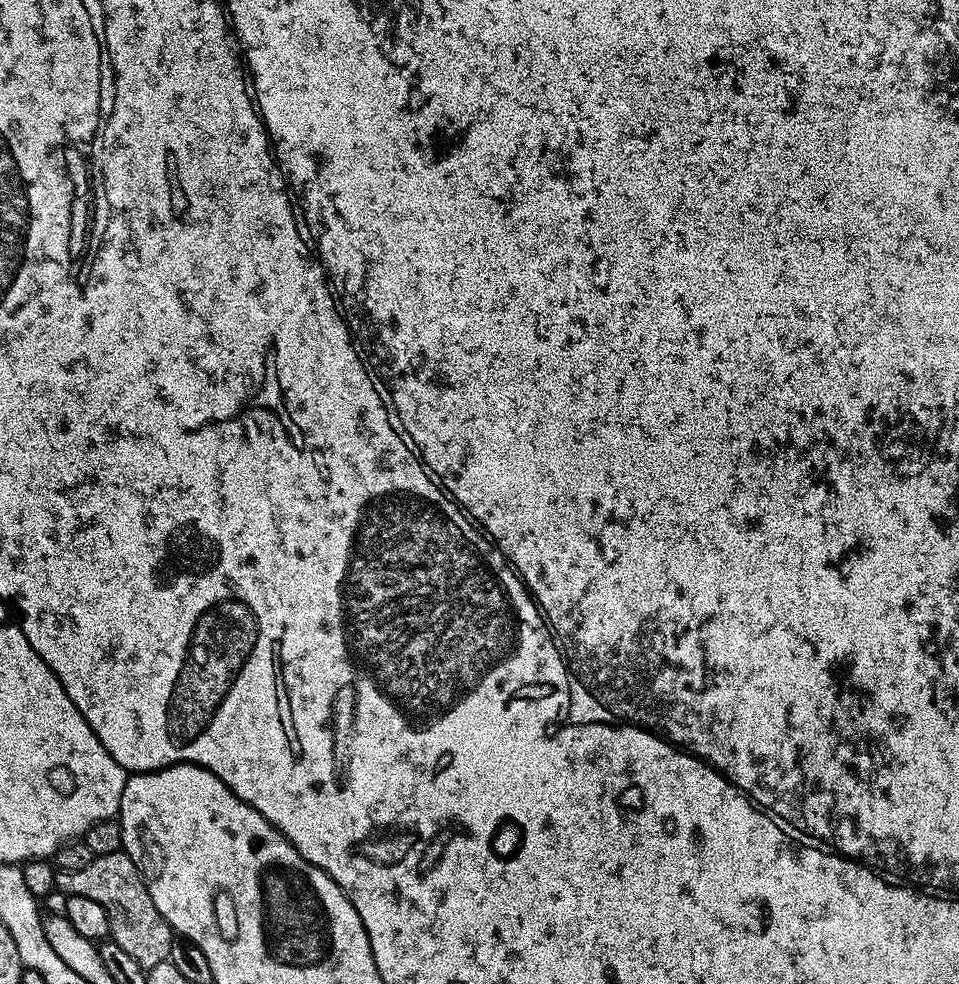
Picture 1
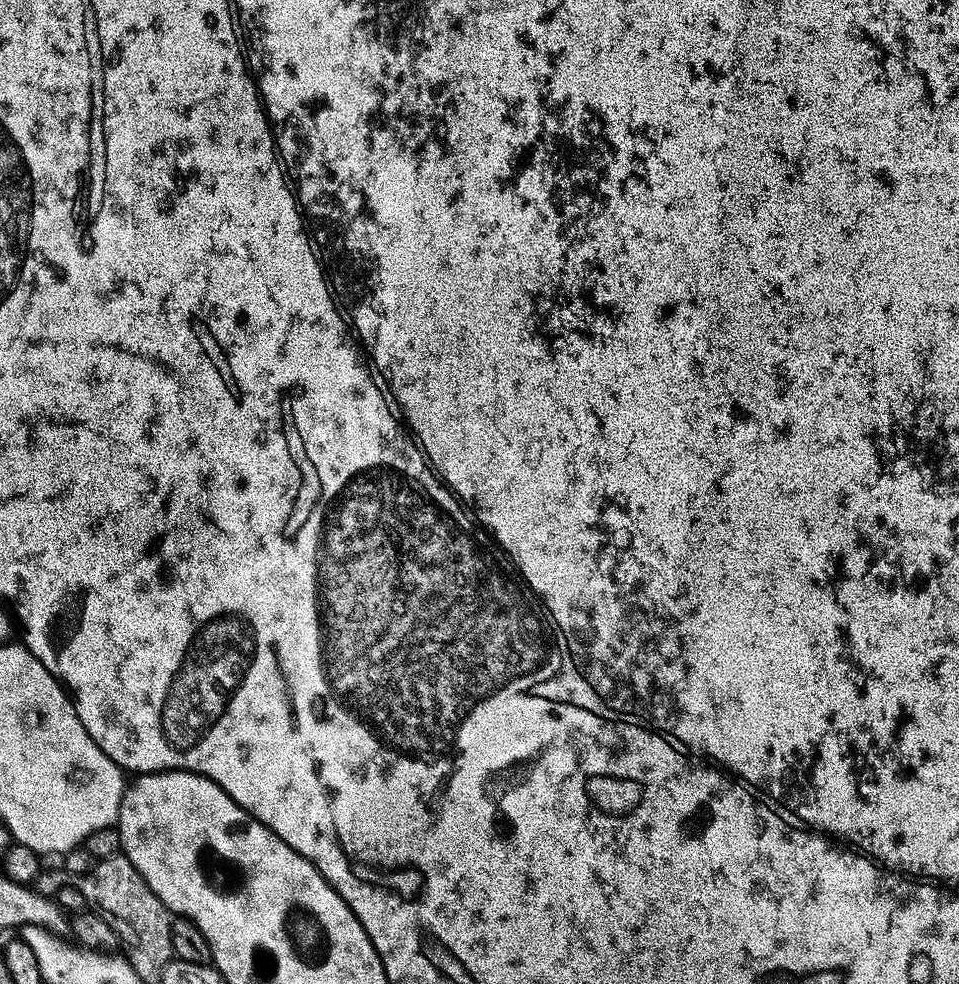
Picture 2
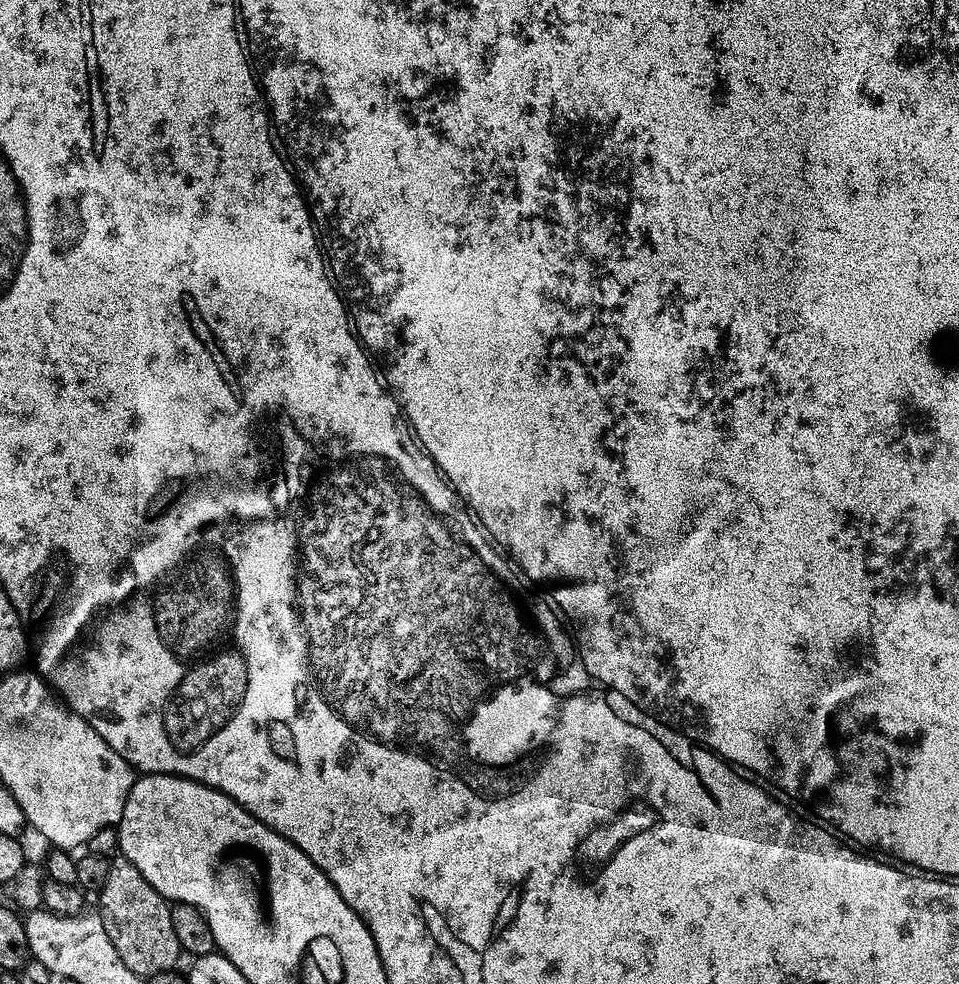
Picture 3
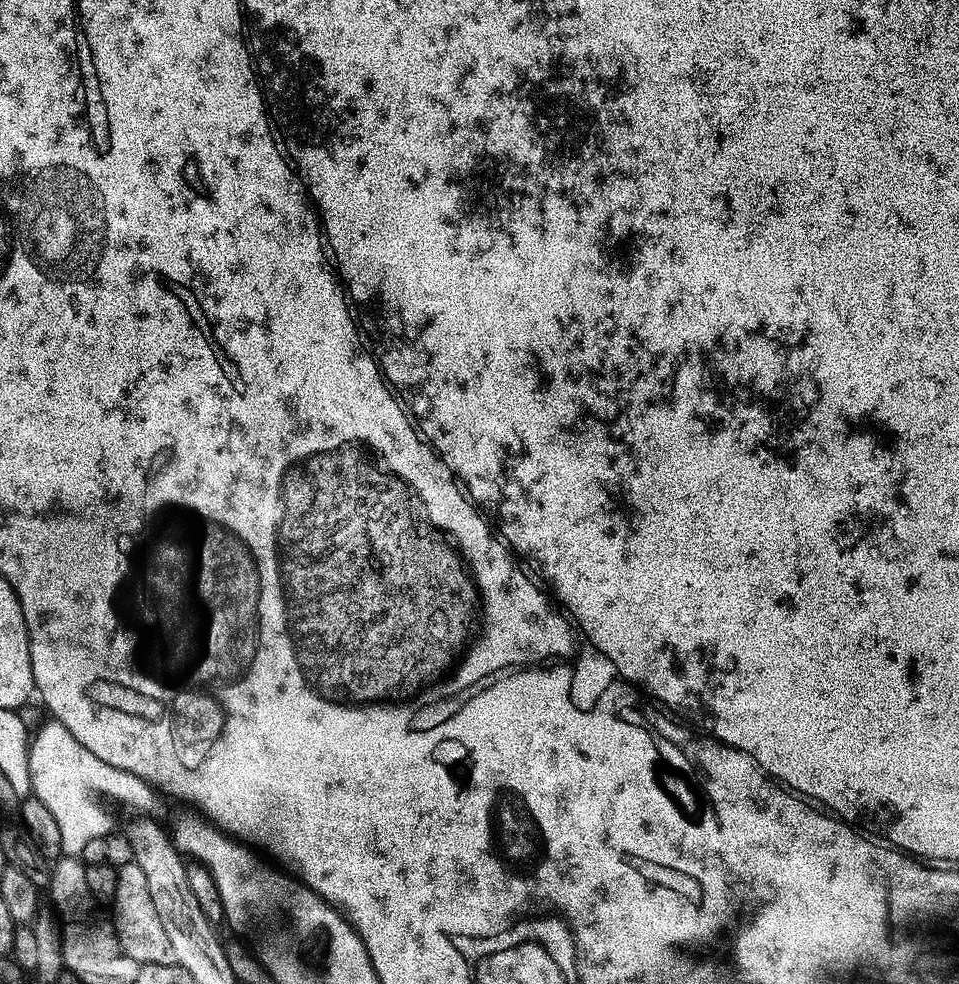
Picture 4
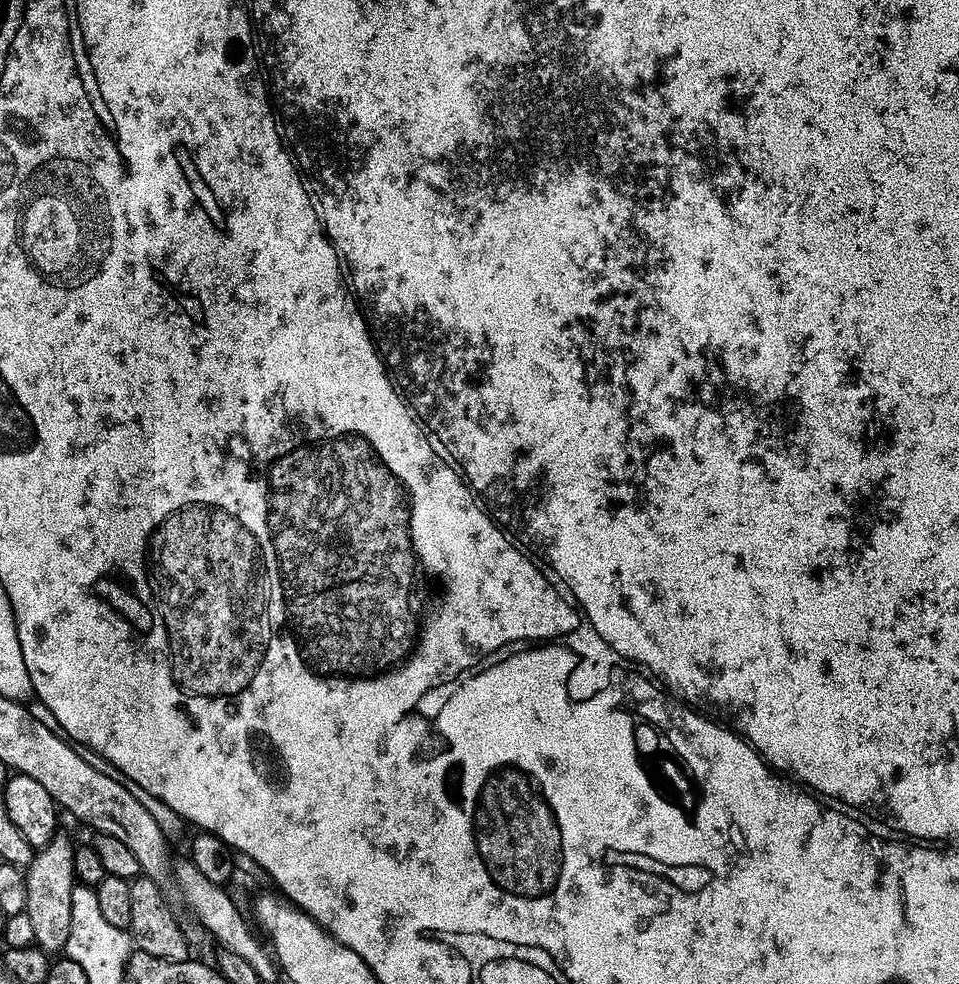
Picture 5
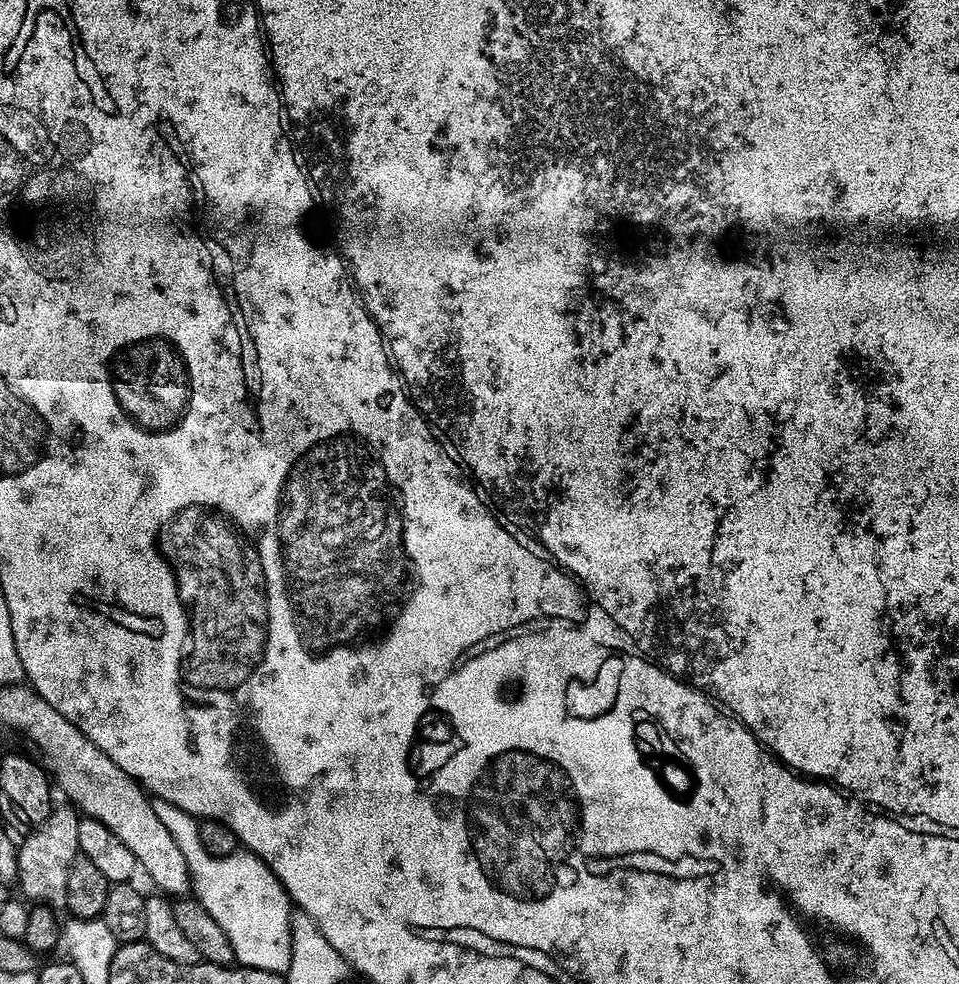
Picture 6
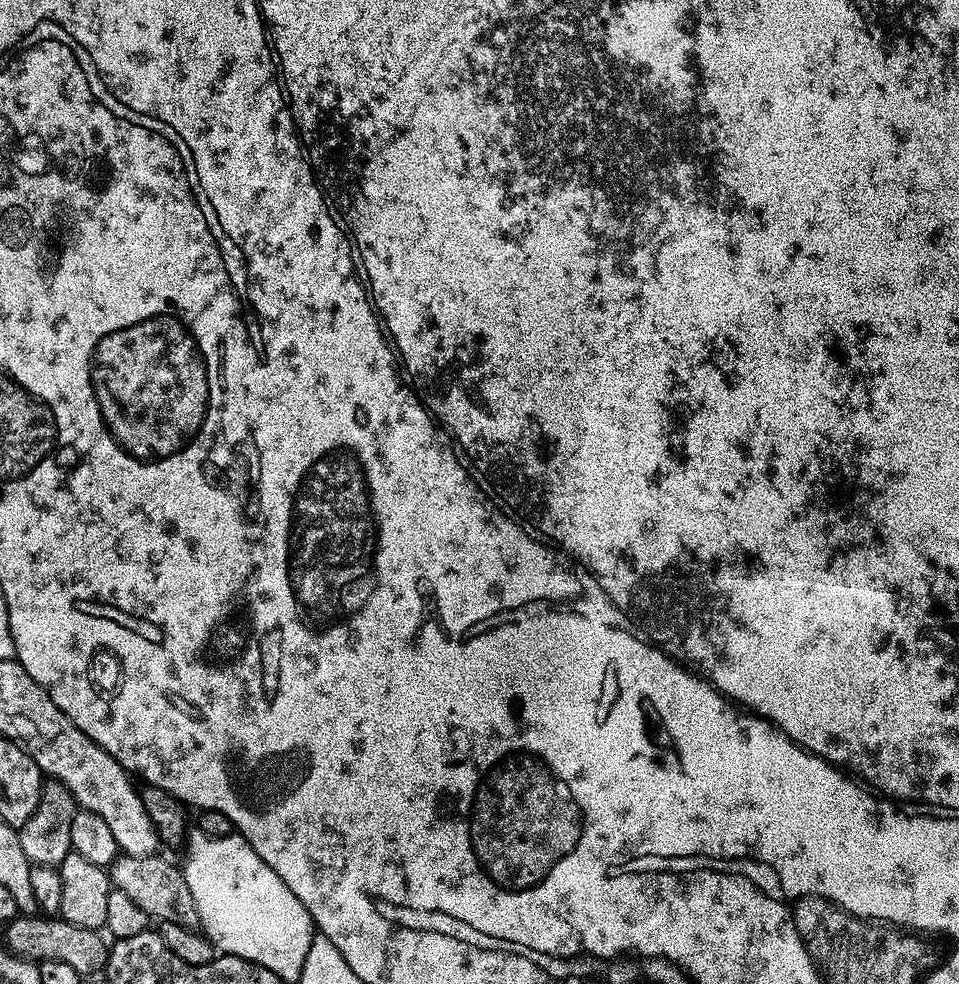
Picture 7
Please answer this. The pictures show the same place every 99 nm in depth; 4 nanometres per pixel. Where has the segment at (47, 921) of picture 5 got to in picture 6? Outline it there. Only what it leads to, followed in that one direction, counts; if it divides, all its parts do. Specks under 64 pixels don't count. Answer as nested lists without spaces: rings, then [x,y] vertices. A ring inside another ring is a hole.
[[[57,807],[40,829],[35,829],[19,847],[19,878],[23,897],[30,902],[62,912],[68,907],[70,868],[80,855],[79,827],[81,815],[77,809]]]

